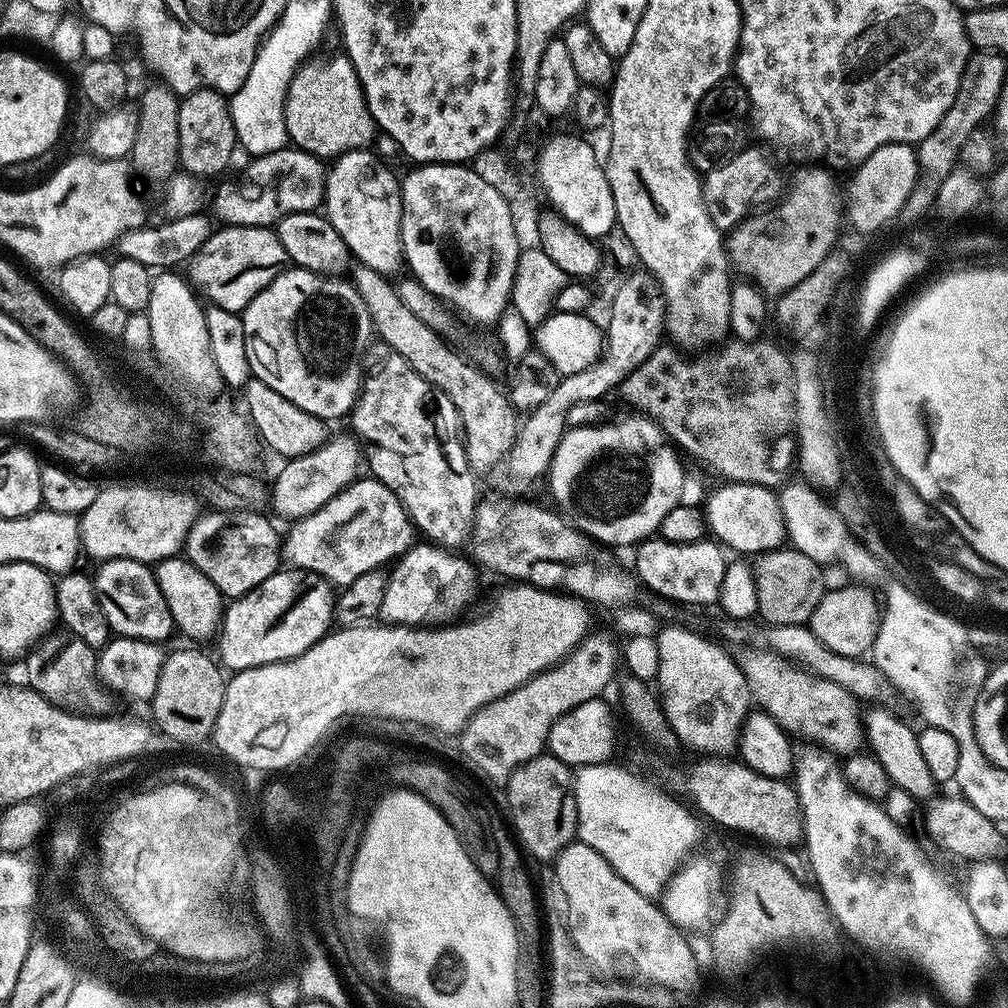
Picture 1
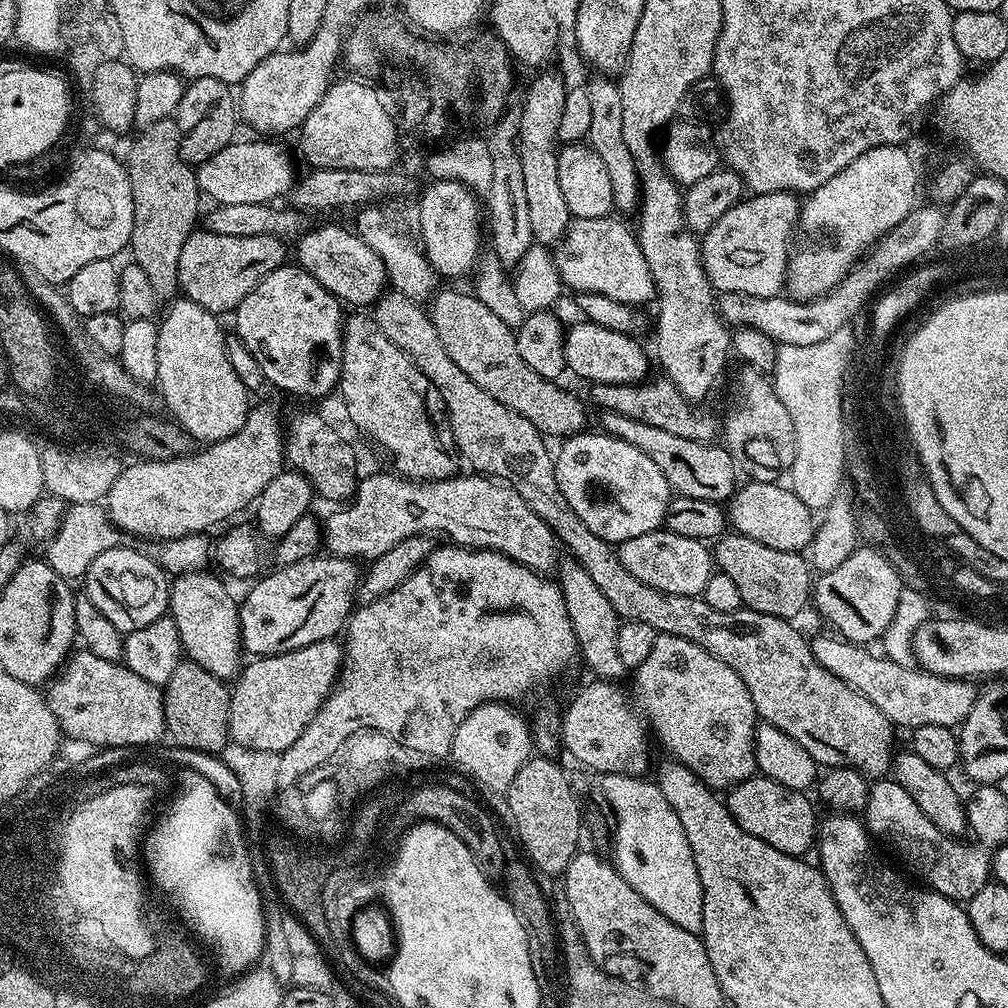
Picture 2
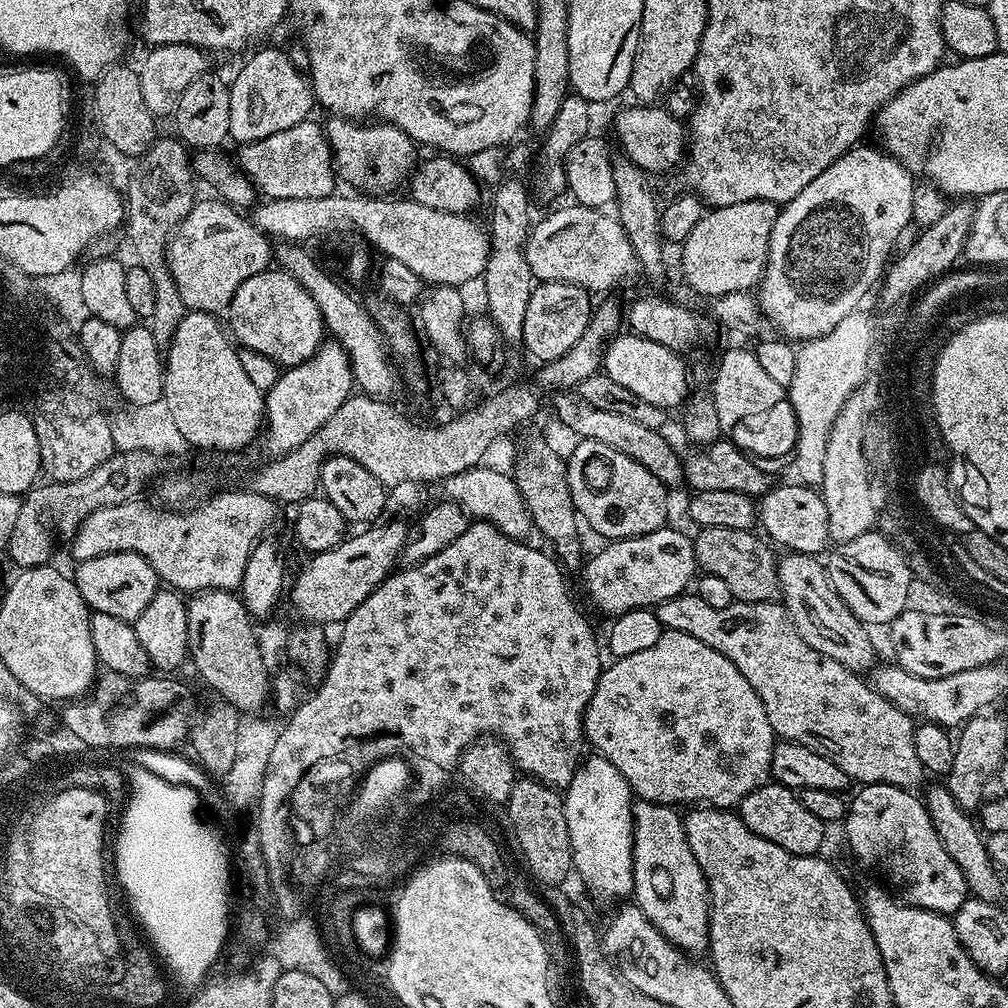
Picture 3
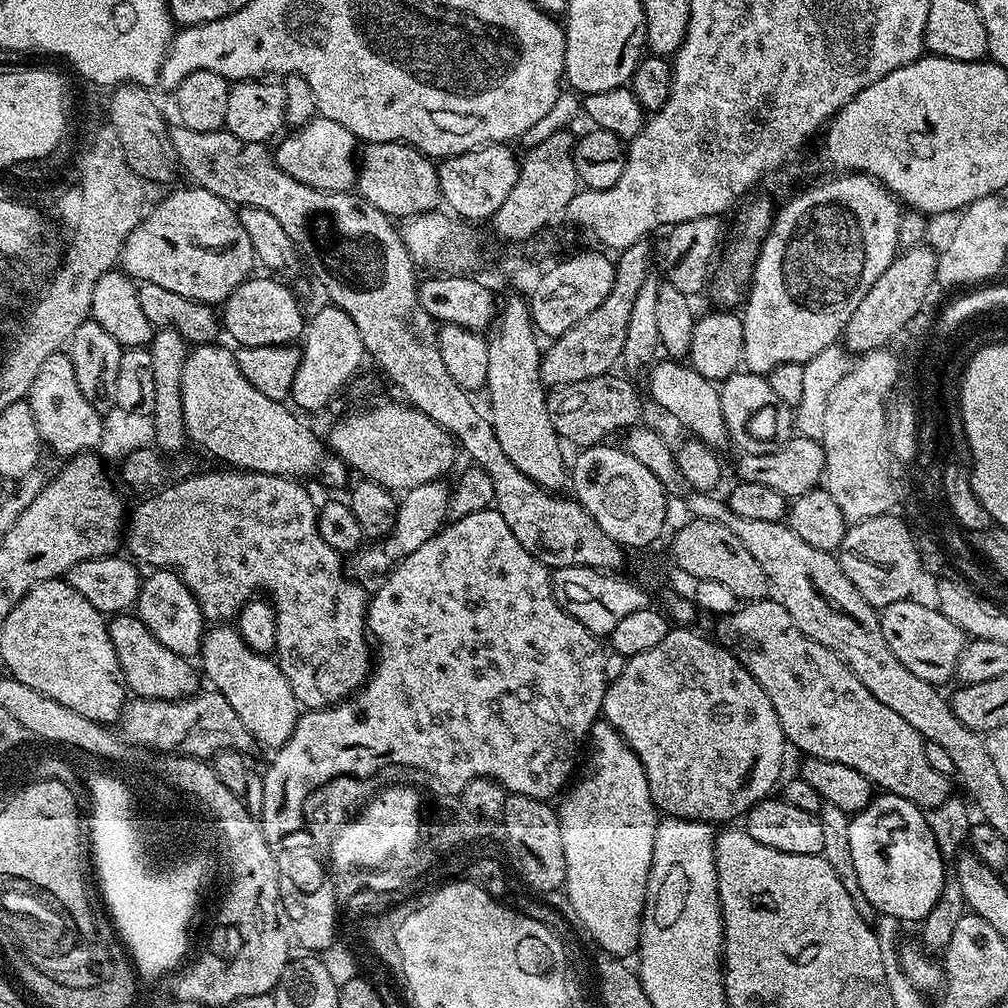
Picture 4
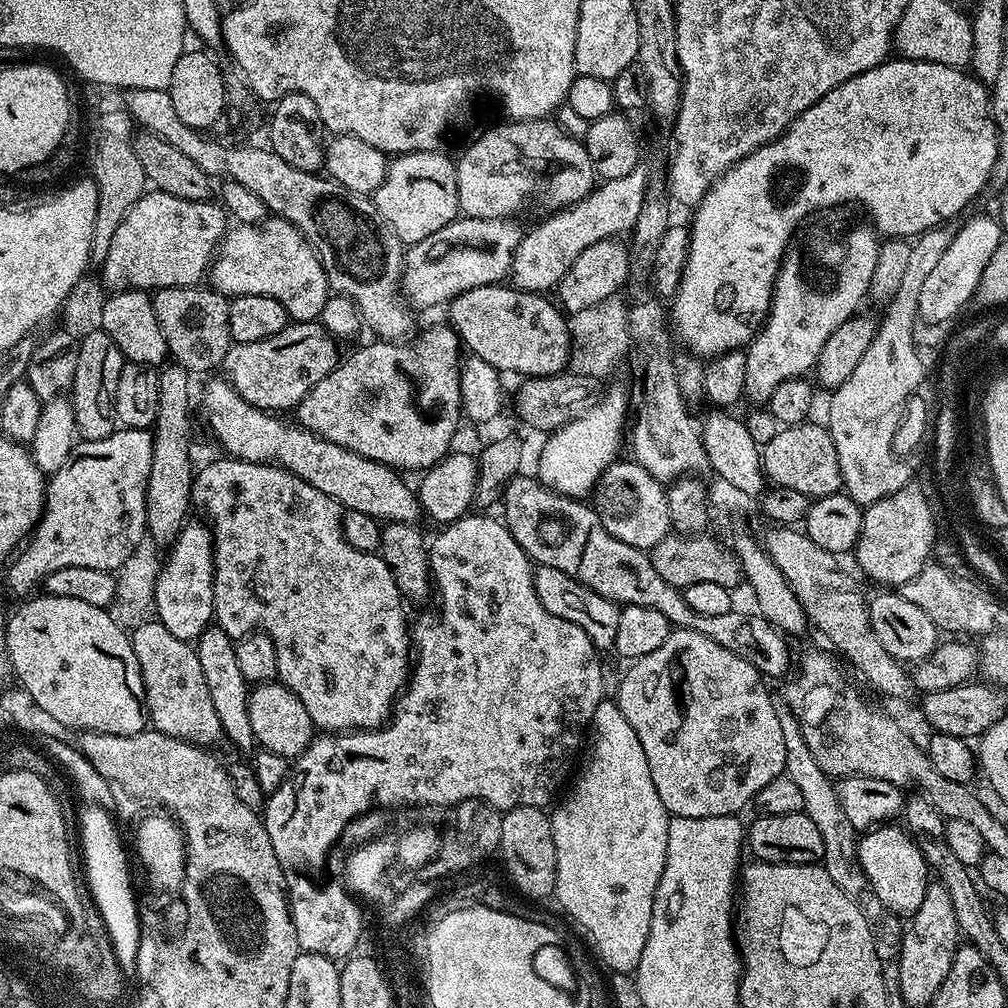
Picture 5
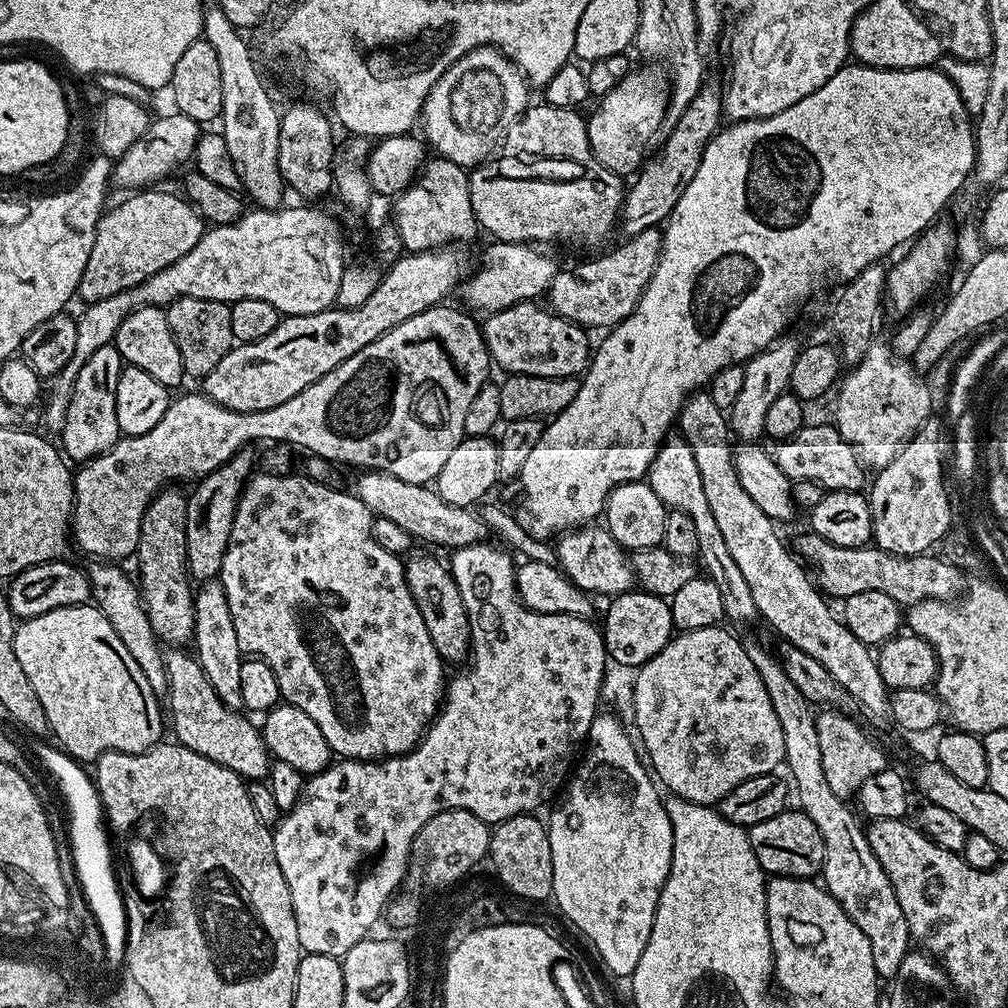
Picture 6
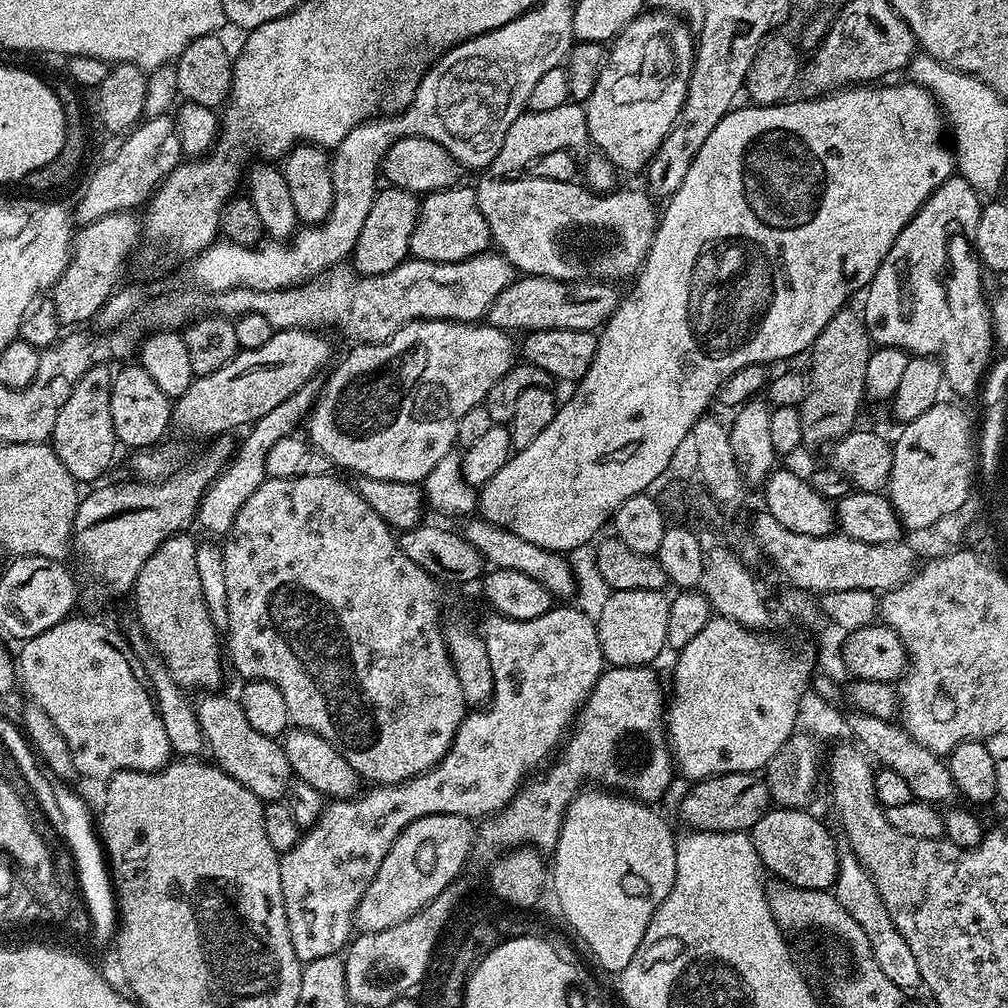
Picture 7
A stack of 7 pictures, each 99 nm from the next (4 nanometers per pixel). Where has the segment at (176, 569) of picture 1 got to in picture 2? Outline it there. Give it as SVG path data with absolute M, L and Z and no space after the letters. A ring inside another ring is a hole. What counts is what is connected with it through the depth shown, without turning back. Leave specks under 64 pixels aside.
M208 570L179 573L171 581L168 593L168 612L174 626L178 626L178 638L183 655L202 670L210 670L214 678L228 682L242 671L242 641L240 639L240 604L232 592Z

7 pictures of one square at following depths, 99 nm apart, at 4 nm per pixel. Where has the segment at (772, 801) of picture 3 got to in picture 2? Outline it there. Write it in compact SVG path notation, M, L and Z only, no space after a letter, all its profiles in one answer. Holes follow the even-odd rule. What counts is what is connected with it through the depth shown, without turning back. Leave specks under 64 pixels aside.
M754 775L749 780L736 784L726 796L728 812L746 830L746 834L754 834L754 838L762 838L766 846L774 846L774 850L782 850L787 856L803 857L804 852L813 851L818 840L818 815L812 809L804 792L795 792L778 782L762 775Z

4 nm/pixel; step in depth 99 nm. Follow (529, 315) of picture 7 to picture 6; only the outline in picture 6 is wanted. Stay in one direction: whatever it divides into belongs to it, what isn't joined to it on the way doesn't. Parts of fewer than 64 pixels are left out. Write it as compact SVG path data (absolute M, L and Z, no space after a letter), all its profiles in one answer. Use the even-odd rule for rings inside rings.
M659 227L642 230L642 234L625 239L621 248L600 260L600 272L579 276L576 272L557 271L546 293L546 304L562 318L579 324L585 330L611 330L621 324L642 298L654 270L658 266L664 237Z

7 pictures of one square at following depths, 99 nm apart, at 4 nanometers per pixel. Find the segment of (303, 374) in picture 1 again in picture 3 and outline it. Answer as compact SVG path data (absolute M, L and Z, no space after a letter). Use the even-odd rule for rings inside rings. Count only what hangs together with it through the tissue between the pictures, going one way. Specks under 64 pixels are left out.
M265 270L246 278L228 303L227 327L240 348L249 348L273 360L281 369L306 362L318 350L326 336L324 319L310 294L289 272Z

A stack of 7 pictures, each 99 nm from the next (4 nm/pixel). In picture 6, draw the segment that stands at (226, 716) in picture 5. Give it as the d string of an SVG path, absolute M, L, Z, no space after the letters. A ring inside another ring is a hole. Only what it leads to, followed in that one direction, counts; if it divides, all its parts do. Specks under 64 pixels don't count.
M218 578L203 581L195 591L195 630L192 646L194 655L202 666L207 680L218 694L219 700L230 709L241 711L242 685L239 678L241 662L244 659L241 647L238 646L238 634L234 620L230 615L229 602L226 600L225 588Z

